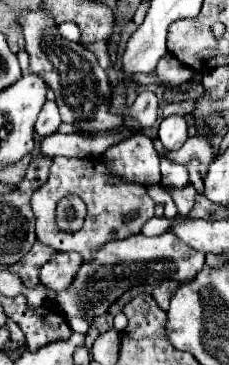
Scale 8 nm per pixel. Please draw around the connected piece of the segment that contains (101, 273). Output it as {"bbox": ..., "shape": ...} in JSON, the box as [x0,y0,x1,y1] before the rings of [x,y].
{"bbox":[54,232,204,320],"shape":[[[164,232],[160,236],[144,236],[136,234],[124,240],[108,242],[106,246],[100,246],[92,260],[82,262],[78,268],[74,282],[70,288],[56,294],[54,302],[58,304],[60,312],[66,316],[66,320],[74,316],[90,316],[98,318],[108,312],[110,304],[116,302],[126,290],[150,284],[150,282],[162,282],[162,280],[176,280],[186,282],[196,278],[196,274],[204,268],[204,254],[198,254],[196,250],[190,250],[174,232]]]}

